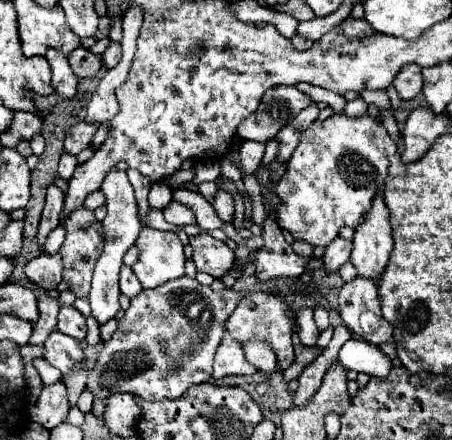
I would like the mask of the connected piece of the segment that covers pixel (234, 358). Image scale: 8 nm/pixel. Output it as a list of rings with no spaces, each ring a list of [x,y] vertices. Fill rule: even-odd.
[[[223,337],[215,361],[213,361],[213,379],[223,379],[229,375],[253,375],[257,369],[245,359],[241,343],[233,337]]]

